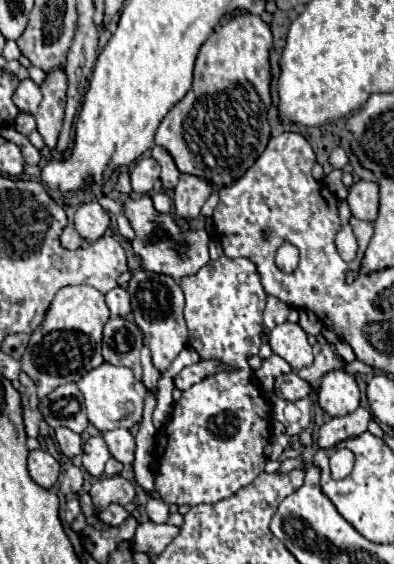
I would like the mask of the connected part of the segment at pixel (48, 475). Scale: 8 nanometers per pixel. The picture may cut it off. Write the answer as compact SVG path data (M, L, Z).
M43 449L29 451L29 475L37 485L41 485L43 489L51 489L59 477L59 471L61 467L51 453Z

